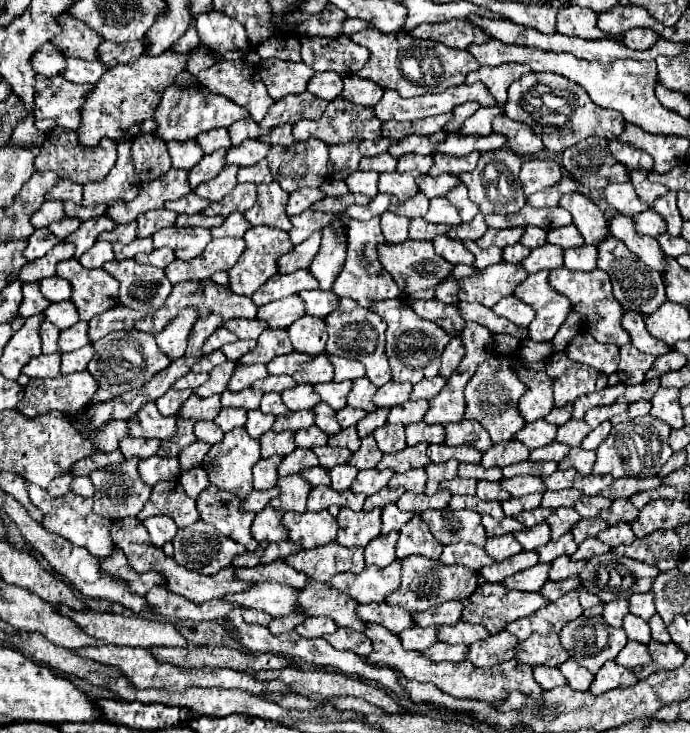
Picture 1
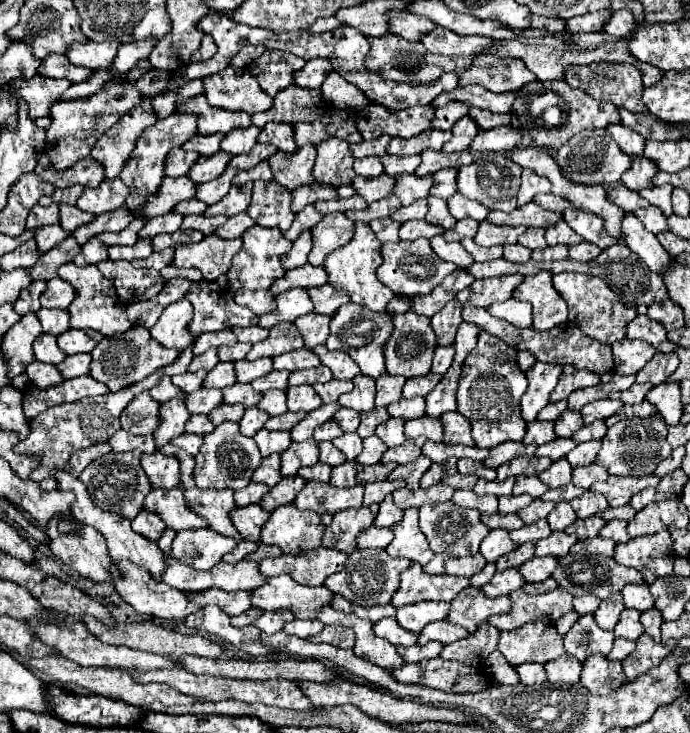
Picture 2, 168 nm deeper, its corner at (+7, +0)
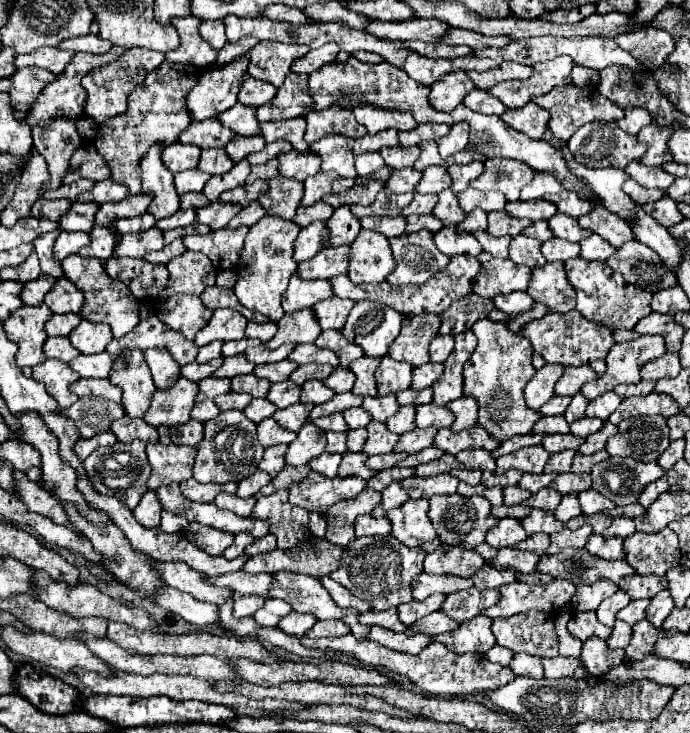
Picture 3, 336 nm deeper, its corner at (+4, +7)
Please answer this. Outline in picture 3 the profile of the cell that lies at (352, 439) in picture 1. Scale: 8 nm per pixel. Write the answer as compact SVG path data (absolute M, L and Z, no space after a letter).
M366 428L348 430L346 436L348 436L348 452L360 452L366 442Z

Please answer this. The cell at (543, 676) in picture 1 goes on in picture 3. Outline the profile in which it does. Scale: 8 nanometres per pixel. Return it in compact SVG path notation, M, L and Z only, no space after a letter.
M514 654L510 668L514 674L520 676L530 676L530 678L544 678L544 670L542 670L542 660L540 656L528 656L528 654Z

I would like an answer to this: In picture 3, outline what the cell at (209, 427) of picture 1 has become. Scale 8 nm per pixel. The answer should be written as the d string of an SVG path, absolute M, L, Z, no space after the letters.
M210 400L198 402L198 404L194 404L194 408L192 408L192 420L198 420L198 422L208 422L208 420L216 418L218 414L220 414L218 406L216 406L214 402L210 402Z

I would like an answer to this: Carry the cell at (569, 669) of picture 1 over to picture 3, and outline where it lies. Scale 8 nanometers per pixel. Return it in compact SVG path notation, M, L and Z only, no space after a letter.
M556 656L556 658L544 658L544 676L546 678L560 678L560 676L574 676L576 668L580 666L578 658L566 658L566 656Z

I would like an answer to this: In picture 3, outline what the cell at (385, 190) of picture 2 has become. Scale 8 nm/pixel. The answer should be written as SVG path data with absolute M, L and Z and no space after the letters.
M392 170L392 174L390 174L390 178L386 180L386 184L384 184L384 188L388 188L388 190L392 190L392 192L414 192L414 186L420 182L420 178L422 178L422 172L418 172L418 170Z

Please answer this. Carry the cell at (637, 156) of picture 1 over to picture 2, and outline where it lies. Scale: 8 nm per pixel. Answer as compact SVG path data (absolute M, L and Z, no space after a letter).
M621 123L619 125L609 125L607 129L613 135L613 139L617 141L617 145L621 147L623 153L627 153L627 155L641 155L643 153L645 137L641 137L637 131L631 131Z

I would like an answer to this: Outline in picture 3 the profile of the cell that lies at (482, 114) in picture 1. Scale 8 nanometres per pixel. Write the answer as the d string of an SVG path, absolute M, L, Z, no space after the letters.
M458 122L458 124L454 124L454 126L450 128L450 134L438 140L440 156L442 156L442 158L448 158L450 154L456 154L456 152L464 150L466 144L468 144L468 132L470 132L468 122Z

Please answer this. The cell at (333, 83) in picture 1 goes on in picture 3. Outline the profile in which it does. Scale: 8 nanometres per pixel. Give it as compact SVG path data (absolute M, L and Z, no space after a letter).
M328 42L322 48L310 50L304 58L296 60L292 64L292 72L296 72L296 74L312 74L312 72L320 70L322 66L334 62L338 52L340 52L340 46L336 46L336 42Z

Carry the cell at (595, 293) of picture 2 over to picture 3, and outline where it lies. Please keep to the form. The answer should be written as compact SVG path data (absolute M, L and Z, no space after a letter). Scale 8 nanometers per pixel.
M574 258L564 262L566 278L576 290L576 310L592 322L598 322L610 330L632 330L636 322L644 316L648 316L650 310L650 292L644 292L628 282L616 272L612 272L604 262L588 262L582 258Z

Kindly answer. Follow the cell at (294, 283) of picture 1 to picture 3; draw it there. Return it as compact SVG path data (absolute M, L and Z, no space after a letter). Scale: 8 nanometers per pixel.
M336 246L336 248L324 248L316 258L298 264L298 276L306 280L330 280L338 274L348 272L348 246Z

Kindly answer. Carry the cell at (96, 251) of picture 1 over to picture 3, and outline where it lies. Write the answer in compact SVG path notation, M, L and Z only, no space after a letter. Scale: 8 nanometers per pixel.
M96 226L90 232L90 244L84 246L78 254L82 258L100 258L100 260L108 260L114 254L114 246L116 246L116 236L106 228L106 226Z

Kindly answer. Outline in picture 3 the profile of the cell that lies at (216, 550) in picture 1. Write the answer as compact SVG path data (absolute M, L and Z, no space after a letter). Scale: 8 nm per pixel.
M196 522L188 524L188 528L184 530L184 536L194 546L198 546L200 550L204 550L210 556L220 556L234 542L234 536L232 534L222 532L222 530L216 530L216 528L200 526Z

